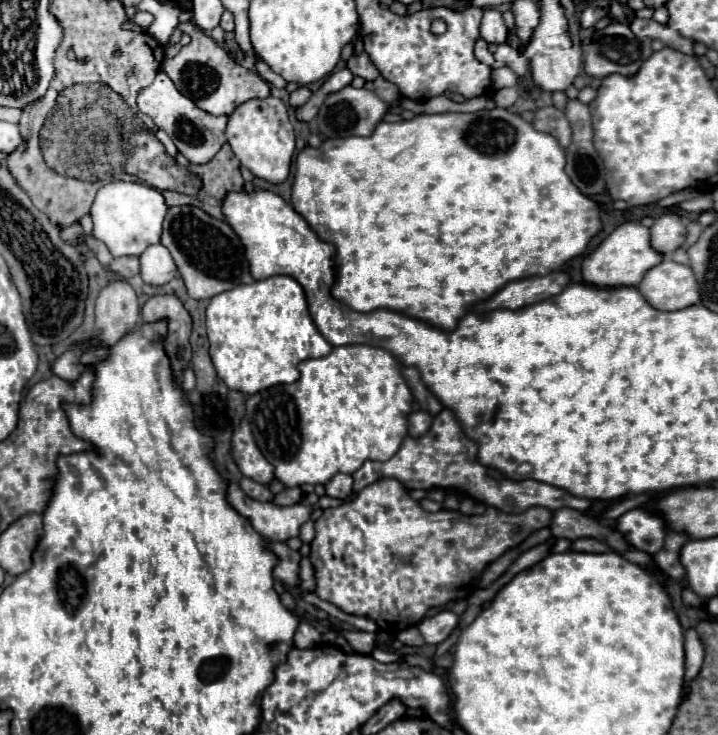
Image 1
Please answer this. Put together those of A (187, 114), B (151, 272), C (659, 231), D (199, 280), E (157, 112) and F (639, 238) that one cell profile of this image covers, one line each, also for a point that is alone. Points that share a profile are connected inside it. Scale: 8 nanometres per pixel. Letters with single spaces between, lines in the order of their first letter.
A E
B
C
D
F

